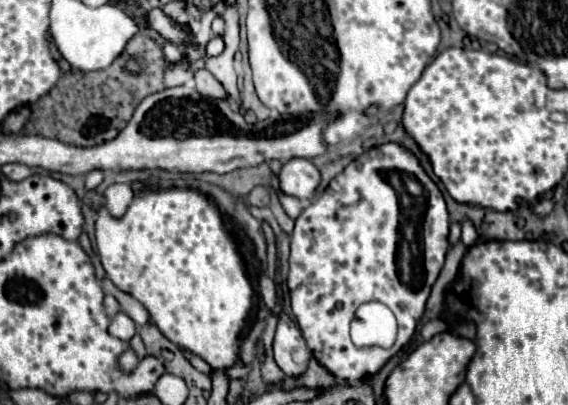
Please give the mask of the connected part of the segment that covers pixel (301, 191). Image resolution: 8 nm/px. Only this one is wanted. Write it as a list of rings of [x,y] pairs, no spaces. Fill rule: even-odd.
[[[291,159],[283,165],[279,181],[281,191],[285,189],[287,195],[293,195],[301,201],[311,201],[321,183],[321,173],[309,159]]]

